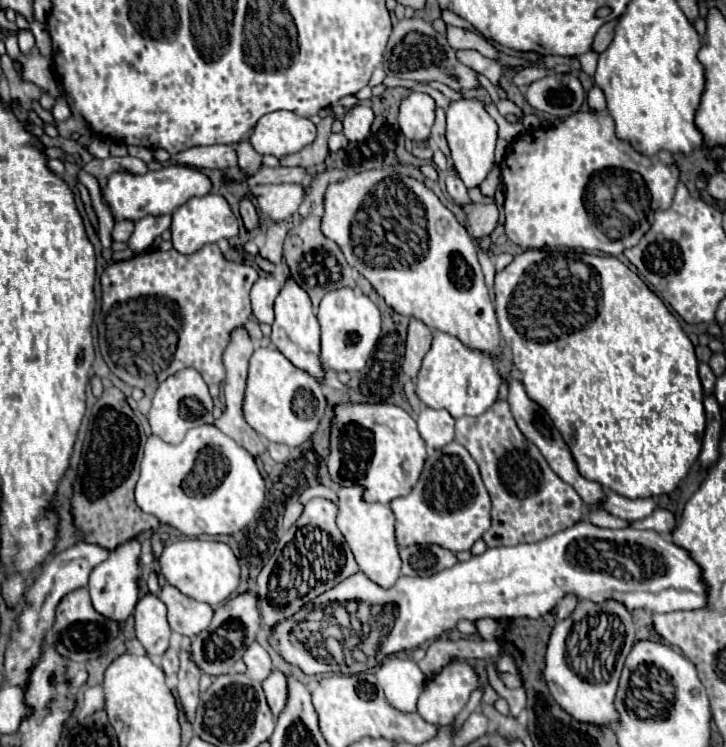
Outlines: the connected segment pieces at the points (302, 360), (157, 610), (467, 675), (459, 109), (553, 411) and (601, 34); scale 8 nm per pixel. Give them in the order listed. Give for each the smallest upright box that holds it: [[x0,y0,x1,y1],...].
[[271,278,323,380],[135,594,171,656],[417,660,479,726],[447,98,497,186],[495,250,705,498],[593,20,617,52]]

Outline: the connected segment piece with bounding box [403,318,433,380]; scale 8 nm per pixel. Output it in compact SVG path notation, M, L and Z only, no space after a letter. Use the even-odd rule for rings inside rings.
M411 318L409 326L407 326L407 344L405 344L407 348L405 348L405 364L403 364L403 370L413 380L417 378L417 372L419 372L419 366L421 366L423 356L431 348L431 340L433 340L431 330L423 322Z

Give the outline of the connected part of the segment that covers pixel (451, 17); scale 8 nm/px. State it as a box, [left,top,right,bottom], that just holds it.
[441,10,480,34]

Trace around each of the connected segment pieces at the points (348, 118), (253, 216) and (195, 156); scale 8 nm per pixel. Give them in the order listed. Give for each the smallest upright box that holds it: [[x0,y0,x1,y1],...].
[[343,104,373,142],[239,198,259,232],[175,146,237,168]]

